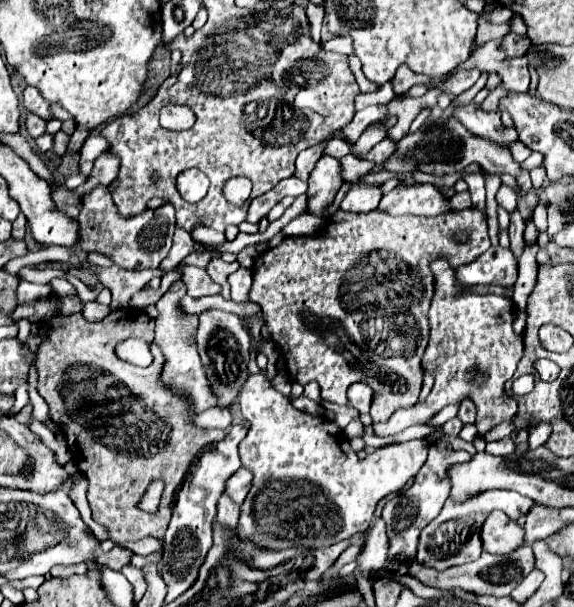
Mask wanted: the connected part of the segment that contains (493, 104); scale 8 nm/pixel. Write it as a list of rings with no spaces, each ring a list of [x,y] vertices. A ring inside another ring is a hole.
[[[498,85],[494,91],[490,91],[490,95],[488,95],[478,107],[480,107],[480,109],[488,109],[488,113],[490,113],[490,111],[500,113],[500,99],[506,97],[506,95],[508,95],[508,91],[506,91],[502,85]]]

